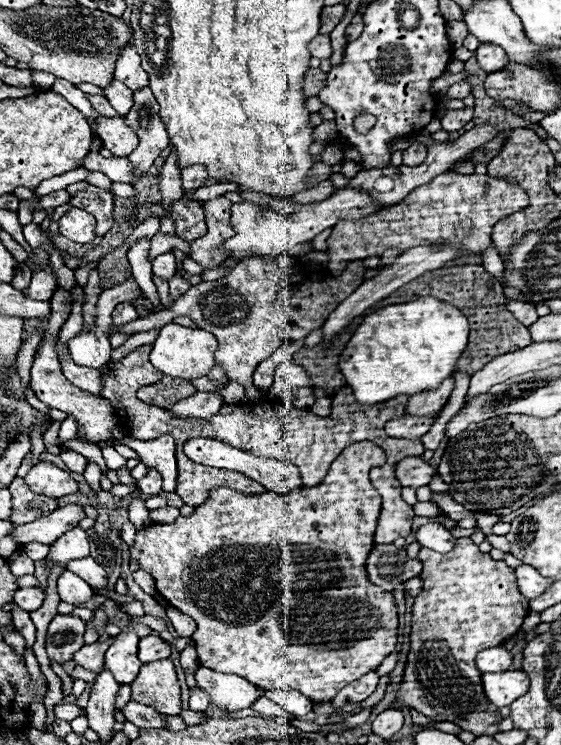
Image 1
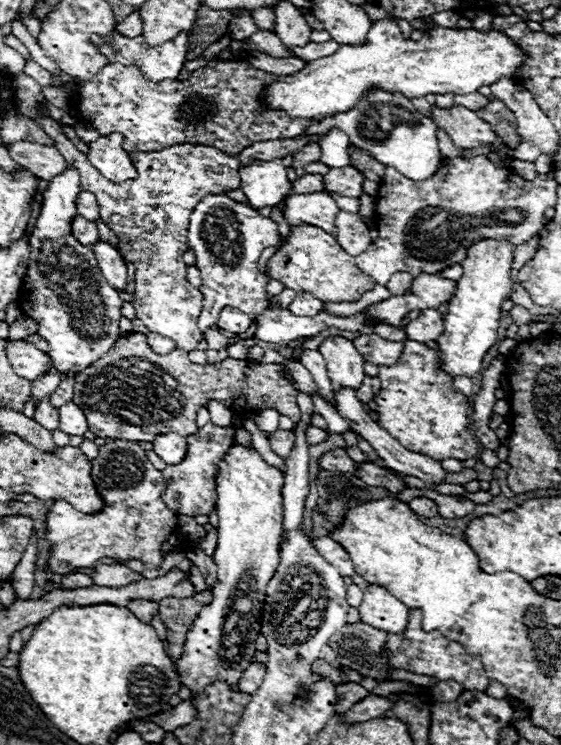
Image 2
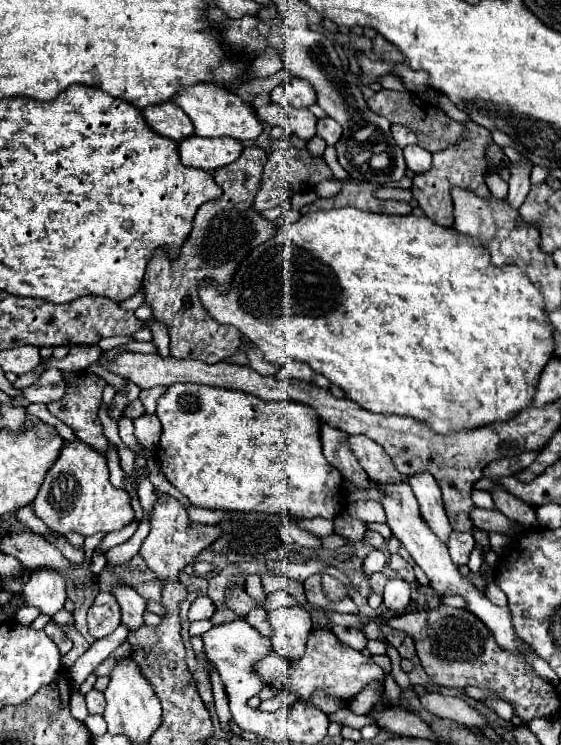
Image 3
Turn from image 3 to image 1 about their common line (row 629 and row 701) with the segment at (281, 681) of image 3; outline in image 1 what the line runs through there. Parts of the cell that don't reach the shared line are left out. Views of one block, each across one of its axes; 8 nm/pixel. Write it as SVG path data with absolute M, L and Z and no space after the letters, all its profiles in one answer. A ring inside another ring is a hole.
M356 442L340 452L318 486L302 486L290 494L264 492L260 496L214 488L206 502L194 508L194 514L178 516L172 524L152 524L136 534L136 544L130 550L132 560L138 560L140 568L156 578L156 590L174 608L192 616L198 624L192 640L200 666L238 674L262 690L292 688L314 702L330 702L340 688L382 664L396 646L398 614L392 592L372 586L364 564L374 546L374 530L382 508L382 498L372 488L368 472L384 460L386 456L376 444Z

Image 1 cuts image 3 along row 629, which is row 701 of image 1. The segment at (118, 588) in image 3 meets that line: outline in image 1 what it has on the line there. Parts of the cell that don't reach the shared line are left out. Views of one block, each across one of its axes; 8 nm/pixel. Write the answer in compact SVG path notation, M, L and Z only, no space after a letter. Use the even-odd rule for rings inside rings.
M130 700L128 704L124 704L120 712L126 716L128 722L136 724L138 728L166 728L160 712L156 712L152 706L140 704L136 700Z

